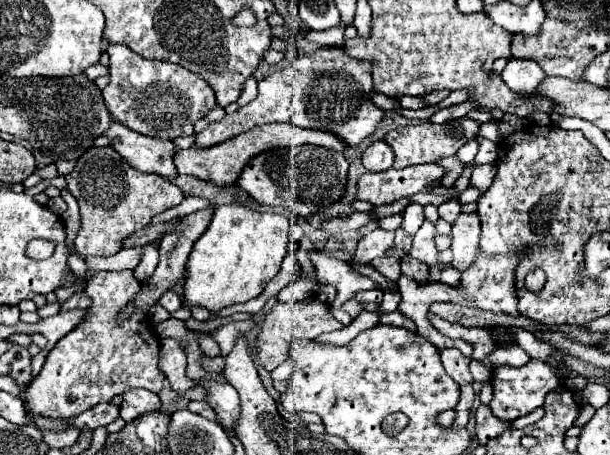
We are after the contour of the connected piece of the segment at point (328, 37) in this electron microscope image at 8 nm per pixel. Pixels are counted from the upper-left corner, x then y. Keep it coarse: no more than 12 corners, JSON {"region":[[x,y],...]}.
{"region":[[344,23],[324,31],[307,29],[305,37],[322,47],[342,48]]}

